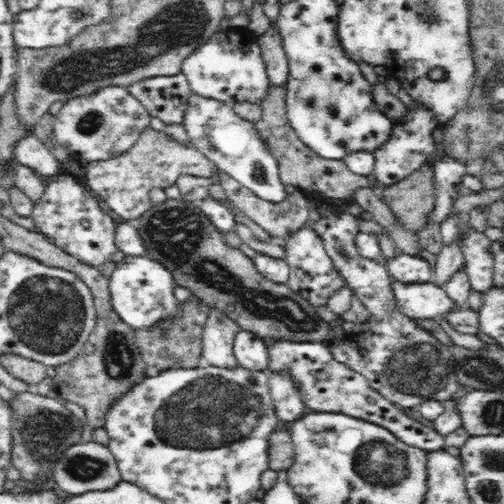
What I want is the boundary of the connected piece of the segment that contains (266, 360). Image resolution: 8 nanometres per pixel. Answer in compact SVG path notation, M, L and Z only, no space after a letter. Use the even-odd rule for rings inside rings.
M240 331L236 336L234 354L240 367L268 373L272 367L270 347L252 331Z

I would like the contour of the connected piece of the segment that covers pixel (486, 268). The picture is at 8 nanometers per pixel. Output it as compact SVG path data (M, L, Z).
M464 224L462 230L472 234L464 242L464 257L472 290L485 294L493 289L494 253L492 252L493 241L490 237L468 229Z

